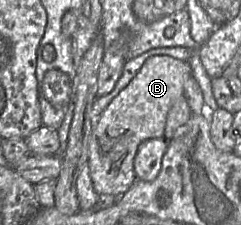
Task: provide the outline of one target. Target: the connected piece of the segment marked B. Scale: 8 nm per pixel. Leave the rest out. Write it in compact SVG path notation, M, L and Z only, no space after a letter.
M164 55L152 56L145 61L132 81L99 115L88 141L88 167L97 195L120 197L136 182L133 161L139 145L148 139L163 137L168 112L177 99L184 95L184 84L191 75L188 61Z

